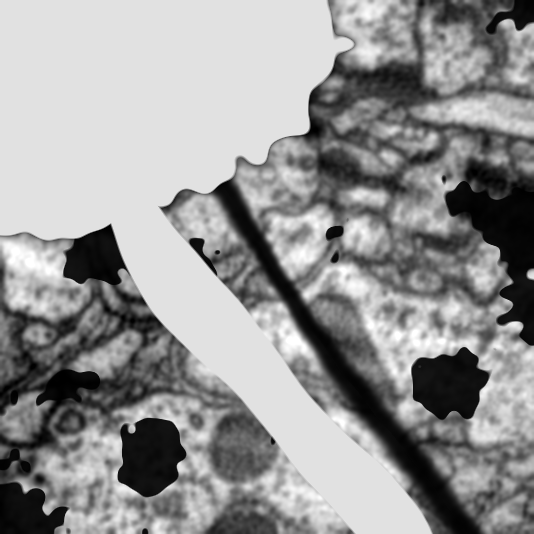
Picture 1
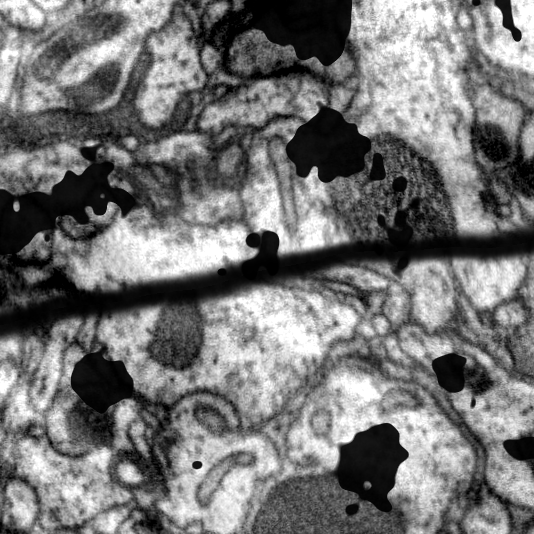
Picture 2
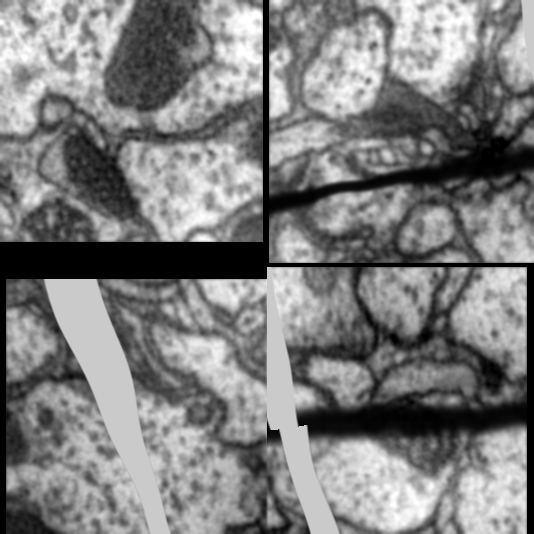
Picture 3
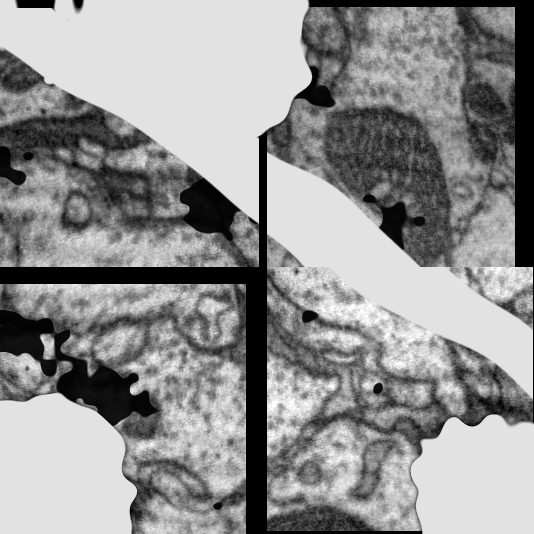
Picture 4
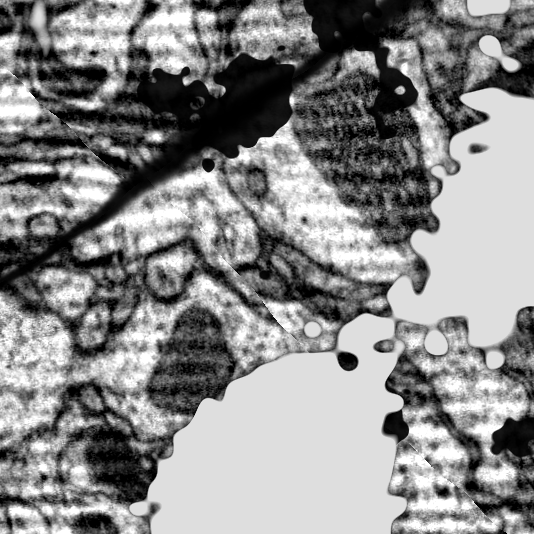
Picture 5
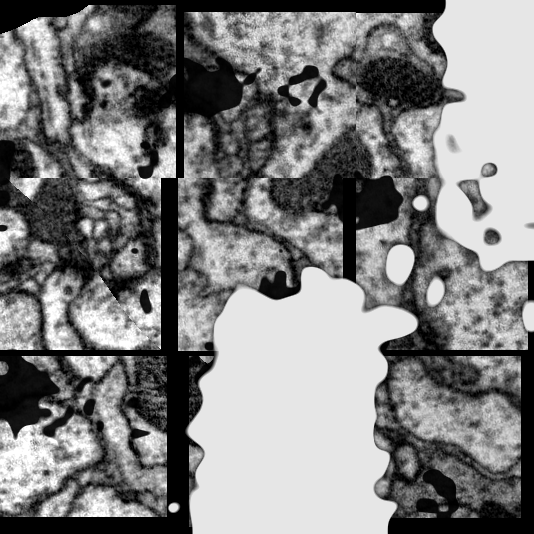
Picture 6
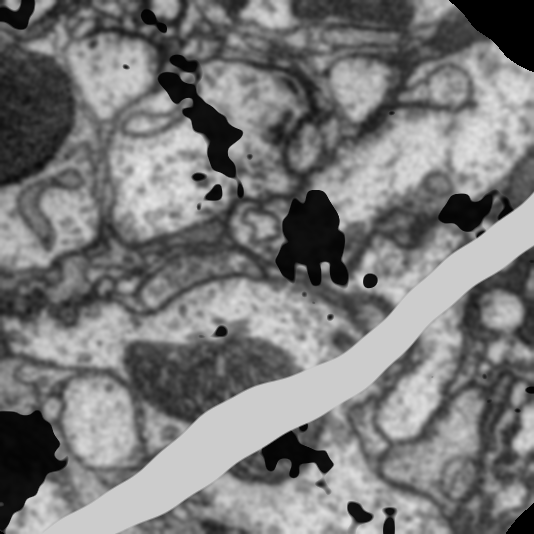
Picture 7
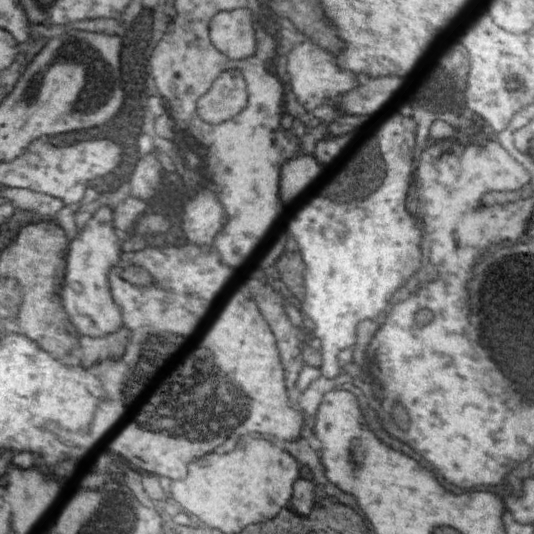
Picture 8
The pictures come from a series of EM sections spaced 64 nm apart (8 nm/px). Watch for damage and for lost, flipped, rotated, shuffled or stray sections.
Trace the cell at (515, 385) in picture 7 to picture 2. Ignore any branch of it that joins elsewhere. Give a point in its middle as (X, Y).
(217, 12)

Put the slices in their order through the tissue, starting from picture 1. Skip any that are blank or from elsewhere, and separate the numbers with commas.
1, 3, 6, 5, 8, 2, 4, 7

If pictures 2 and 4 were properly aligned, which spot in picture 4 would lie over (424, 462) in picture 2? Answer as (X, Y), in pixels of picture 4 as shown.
(410, 500)

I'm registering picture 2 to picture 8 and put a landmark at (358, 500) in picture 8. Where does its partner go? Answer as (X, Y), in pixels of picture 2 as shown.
(506, 371)

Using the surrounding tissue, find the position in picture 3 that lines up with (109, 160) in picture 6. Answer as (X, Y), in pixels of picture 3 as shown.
(346, 171)

